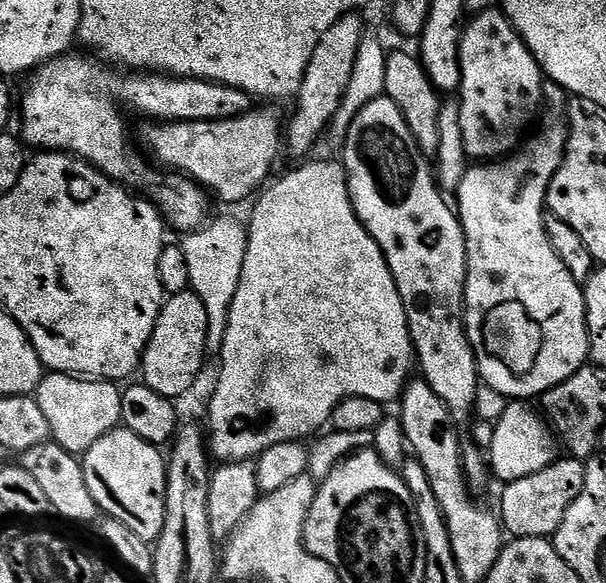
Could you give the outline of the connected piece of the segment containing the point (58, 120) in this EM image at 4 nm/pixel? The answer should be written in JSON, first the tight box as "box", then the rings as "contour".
{"box":[20,54,249,186],"contour":[[[65,54],[40,65],[31,73],[32,81],[20,104],[24,123],[22,140],[29,149],[66,152],[89,164],[113,182],[132,186],[142,168],[134,153],[128,152],[128,128],[120,104],[156,122],[175,120],[229,120],[249,111],[248,93],[210,80],[173,78],[167,74],[128,74],[123,80],[103,63],[84,56]]]}

